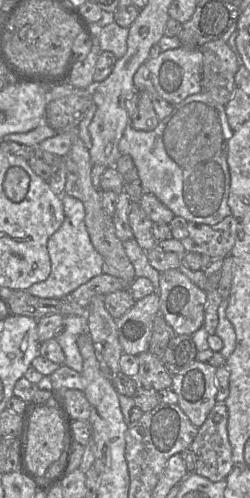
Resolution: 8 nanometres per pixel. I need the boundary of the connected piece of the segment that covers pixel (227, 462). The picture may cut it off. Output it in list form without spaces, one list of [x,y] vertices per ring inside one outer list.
[[[217,402],[207,416],[206,421],[198,428],[198,434],[190,449],[195,454],[195,473],[212,482],[225,480],[233,468],[232,447],[228,439],[228,410],[225,402]]]

